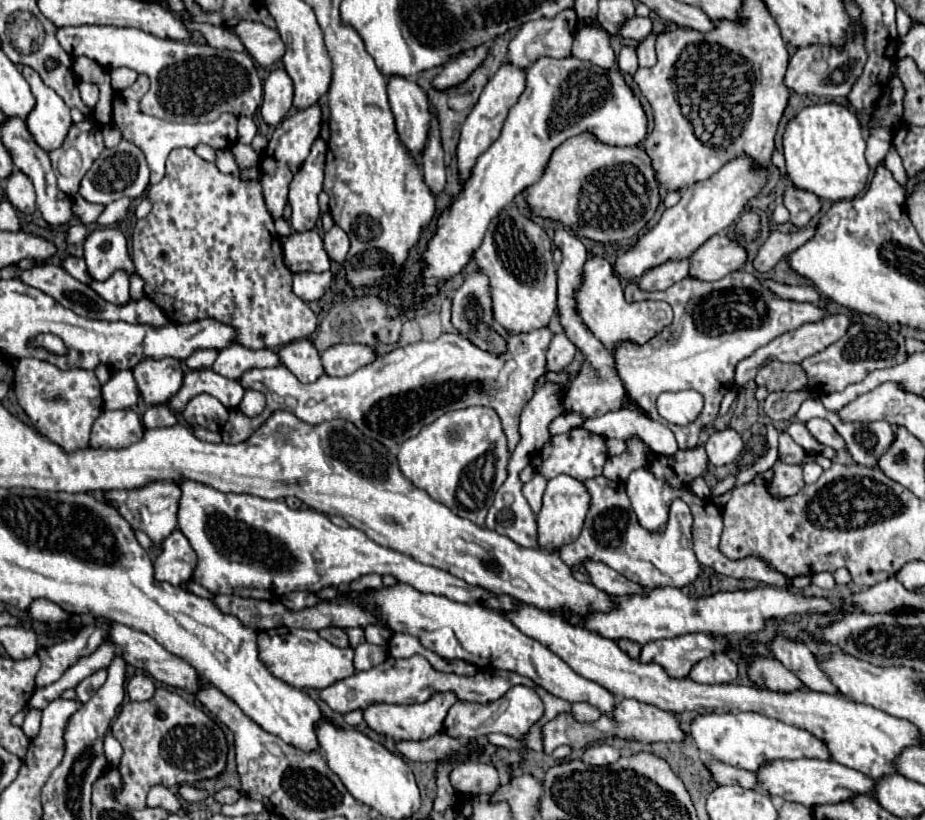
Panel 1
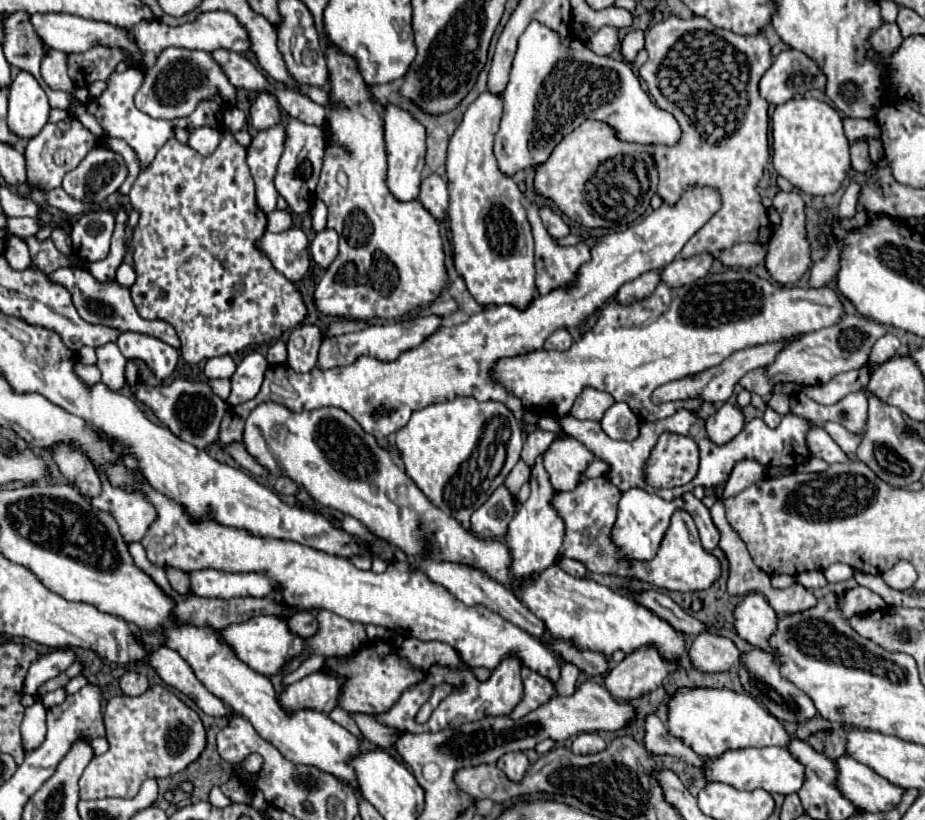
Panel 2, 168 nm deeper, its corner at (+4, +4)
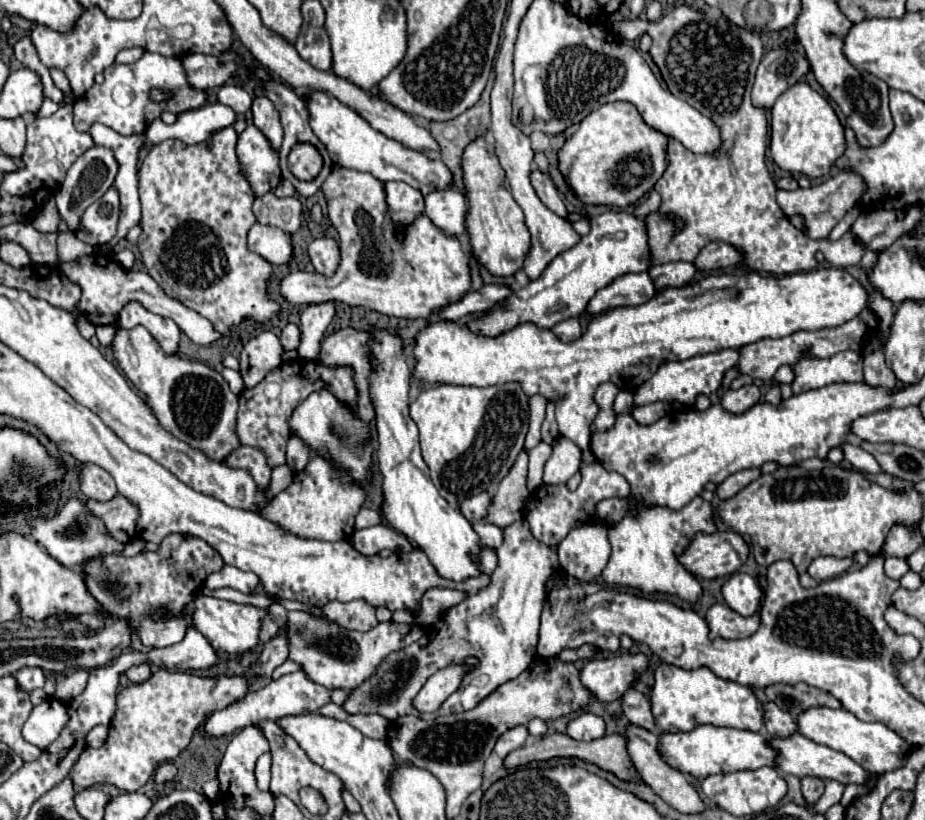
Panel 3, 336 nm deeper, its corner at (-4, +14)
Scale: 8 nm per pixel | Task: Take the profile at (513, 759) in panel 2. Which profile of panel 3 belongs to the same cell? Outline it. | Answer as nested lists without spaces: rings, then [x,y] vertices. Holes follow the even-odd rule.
[[[526,726],[514,728],[514,732],[506,732],[506,736],[502,736],[502,740],[498,740],[494,752],[496,752],[500,758],[504,758],[508,752],[522,748],[522,746],[526,744],[526,738],[528,738]]]

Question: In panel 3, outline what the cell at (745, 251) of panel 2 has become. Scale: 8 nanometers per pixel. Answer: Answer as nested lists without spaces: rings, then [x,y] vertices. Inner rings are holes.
[[[710,242],[698,254],[696,264],[698,264],[698,270],[718,270],[718,268],[734,266],[740,260],[744,260],[744,254],[736,246],[726,242]]]

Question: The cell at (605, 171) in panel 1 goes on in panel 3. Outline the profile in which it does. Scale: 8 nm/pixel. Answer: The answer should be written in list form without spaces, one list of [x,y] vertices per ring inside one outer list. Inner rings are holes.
[[[604,104],[588,114],[558,150],[558,168],[576,198],[592,206],[626,208],[648,194],[668,168],[668,138],[644,124],[632,104]]]

